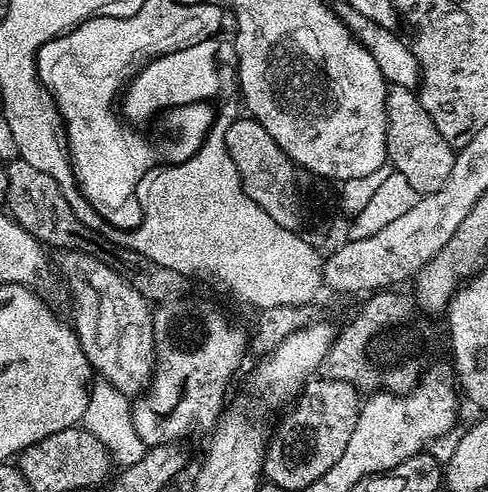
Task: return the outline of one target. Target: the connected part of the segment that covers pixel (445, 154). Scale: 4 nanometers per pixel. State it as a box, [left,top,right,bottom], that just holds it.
[387,86,455,195]

